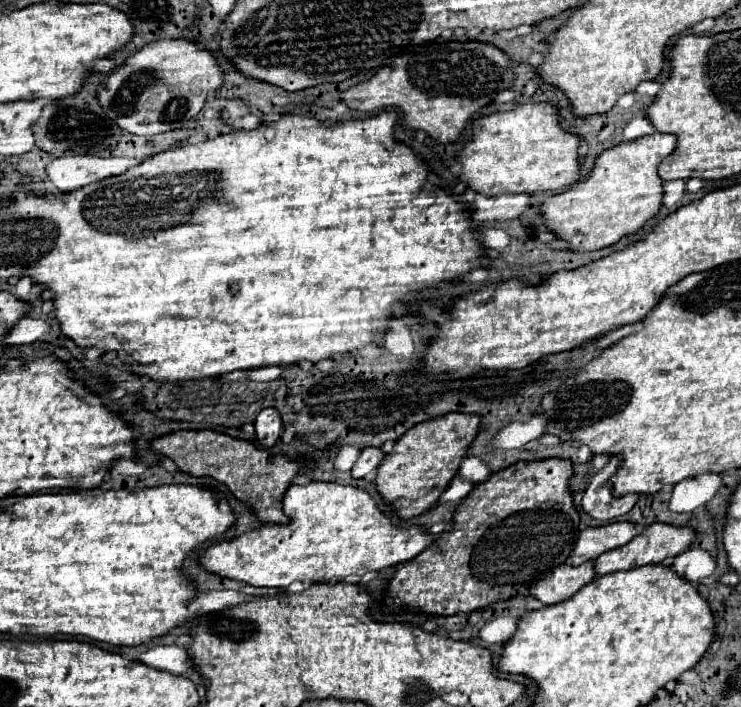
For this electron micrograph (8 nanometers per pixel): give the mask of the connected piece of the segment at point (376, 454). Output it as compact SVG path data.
M376 446L364 448L358 462L352 466L352 476L354 478L366 478L370 472L374 472L380 466L384 456L386 454L382 452L382 448L376 448Z

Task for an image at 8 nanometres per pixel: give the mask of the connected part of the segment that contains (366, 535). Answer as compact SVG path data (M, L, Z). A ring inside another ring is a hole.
M310 480L306 484L304 482L292 484L284 494L284 512L288 514L290 524L264 524L260 530L242 534L230 542L214 544L202 554L200 564L208 572L246 582L250 586L288 588L296 580L332 582L352 574L364 576L370 570L380 572L384 568L410 562L436 540L436 534L430 534L426 526L392 524L392 520L374 504L374 498L358 486L344 486L336 482L316 482L316 480Z

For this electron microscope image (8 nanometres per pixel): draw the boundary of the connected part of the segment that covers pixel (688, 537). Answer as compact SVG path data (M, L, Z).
M654 522L642 534L638 534L634 540L630 540L626 546L620 546L620 548L614 548L610 552L600 554L596 558L596 574L602 576L608 572L632 570L636 566L664 562L666 558L674 558L674 556L682 554L684 550L688 550L692 546L692 542L696 540L696 536L698 536L698 532L690 526L672 526L672 524L664 524L664 522Z

